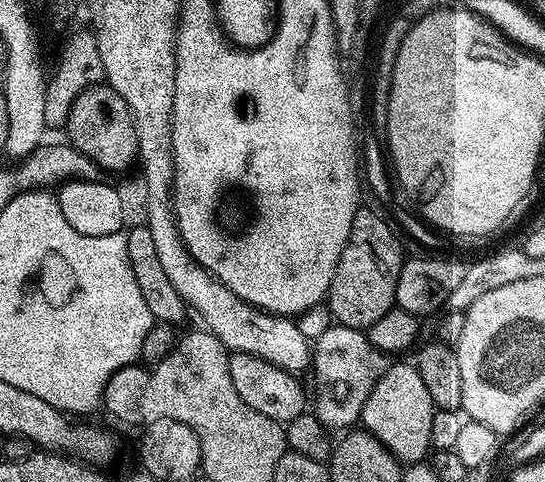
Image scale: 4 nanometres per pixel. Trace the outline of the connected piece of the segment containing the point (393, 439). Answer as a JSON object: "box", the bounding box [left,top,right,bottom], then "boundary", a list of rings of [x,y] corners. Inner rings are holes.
{"box":[361,362,436,465],"boundary":[[[392,362],[387,372],[373,385],[363,406],[361,423],[391,450],[400,464],[410,465],[424,462],[432,450],[430,433],[436,410],[433,397],[429,397],[429,393],[425,390],[421,373],[417,373],[414,362]]]}

